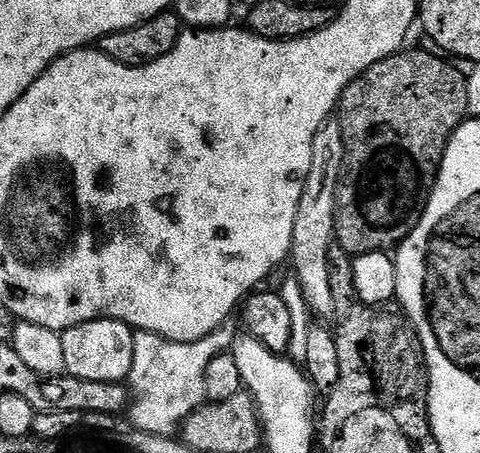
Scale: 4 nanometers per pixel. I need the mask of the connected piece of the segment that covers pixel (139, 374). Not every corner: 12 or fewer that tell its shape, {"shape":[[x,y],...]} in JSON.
{"shape":[[135,333],[134,428],[172,436],[204,404],[203,341]]}

